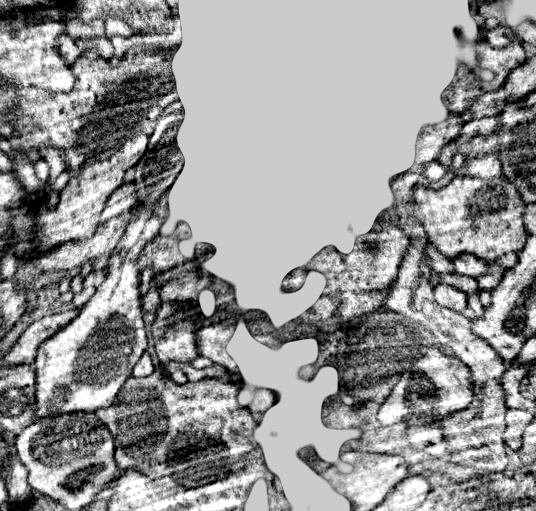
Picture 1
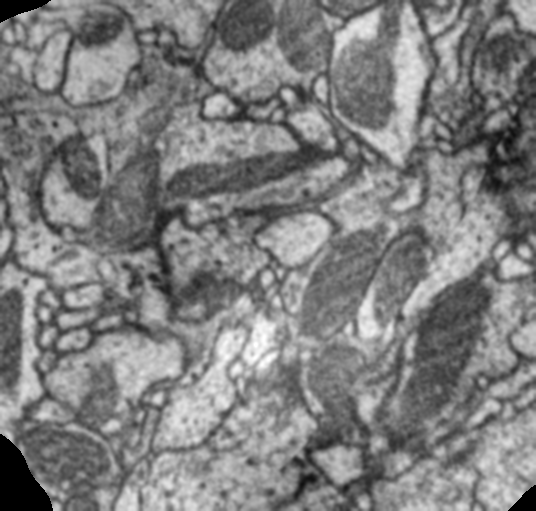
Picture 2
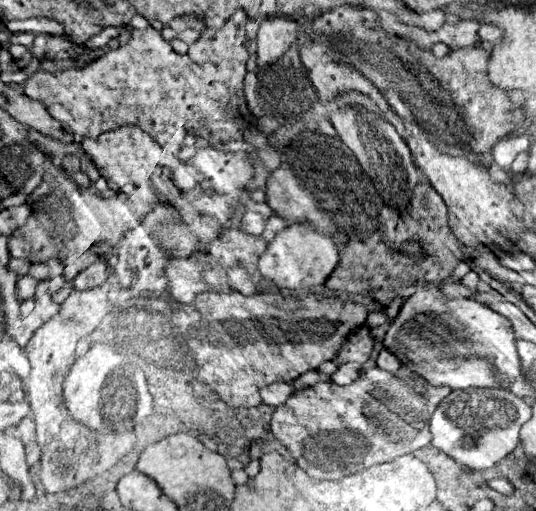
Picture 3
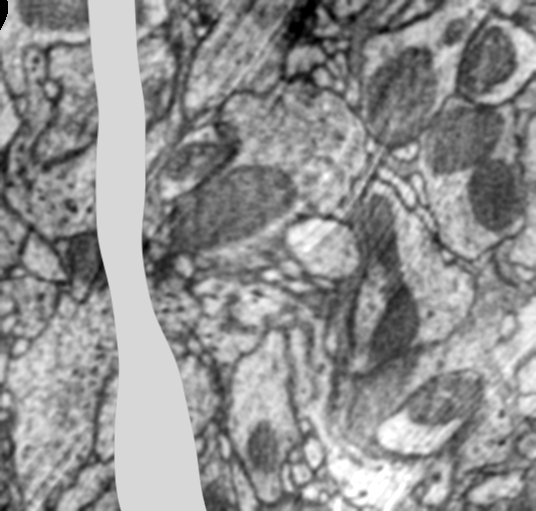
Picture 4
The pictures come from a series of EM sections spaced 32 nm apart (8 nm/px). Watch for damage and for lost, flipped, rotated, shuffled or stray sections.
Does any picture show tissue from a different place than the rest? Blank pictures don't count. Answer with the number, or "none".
none

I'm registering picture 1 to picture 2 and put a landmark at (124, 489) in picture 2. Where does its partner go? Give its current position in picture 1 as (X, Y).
(515, 99)

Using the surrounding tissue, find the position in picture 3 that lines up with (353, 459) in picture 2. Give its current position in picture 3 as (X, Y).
(280, 38)

